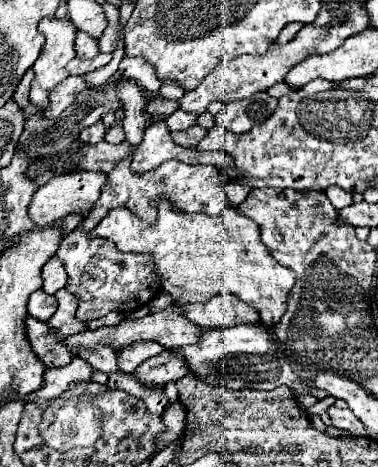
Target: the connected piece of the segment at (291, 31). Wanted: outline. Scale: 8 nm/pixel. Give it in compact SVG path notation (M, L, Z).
M287 24L287 26L281 30L281 34L277 36L275 44L287 44L289 40L293 40L293 36L299 32L301 26L303 26L303 24Z

